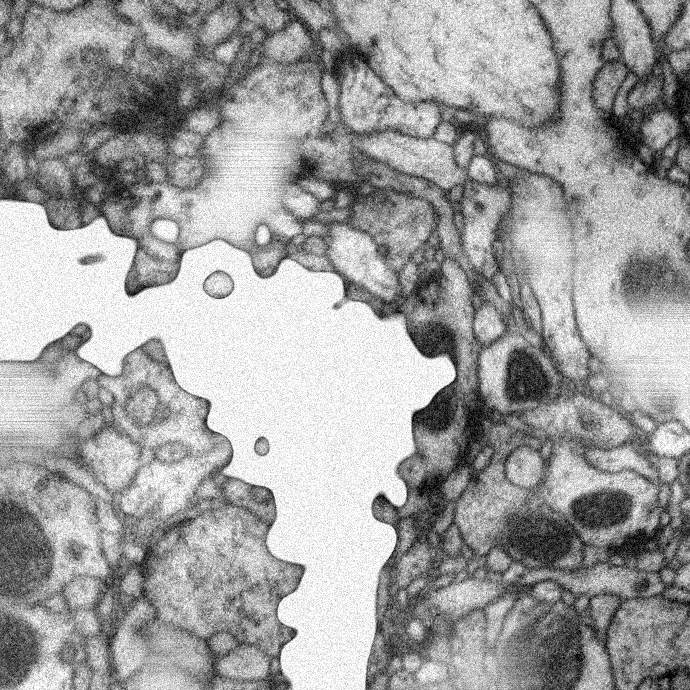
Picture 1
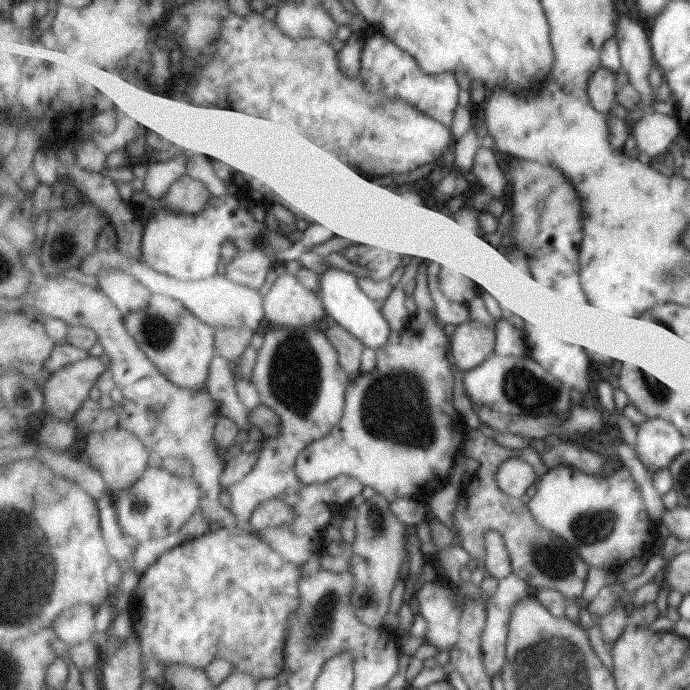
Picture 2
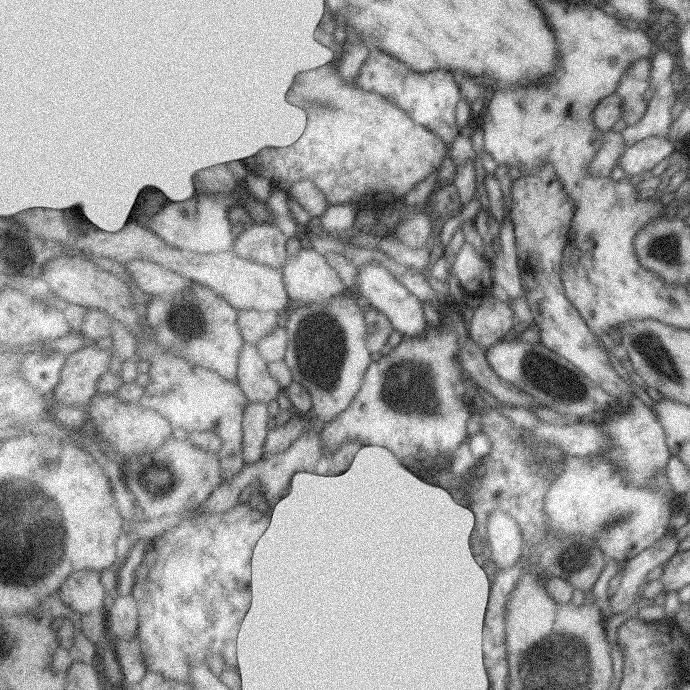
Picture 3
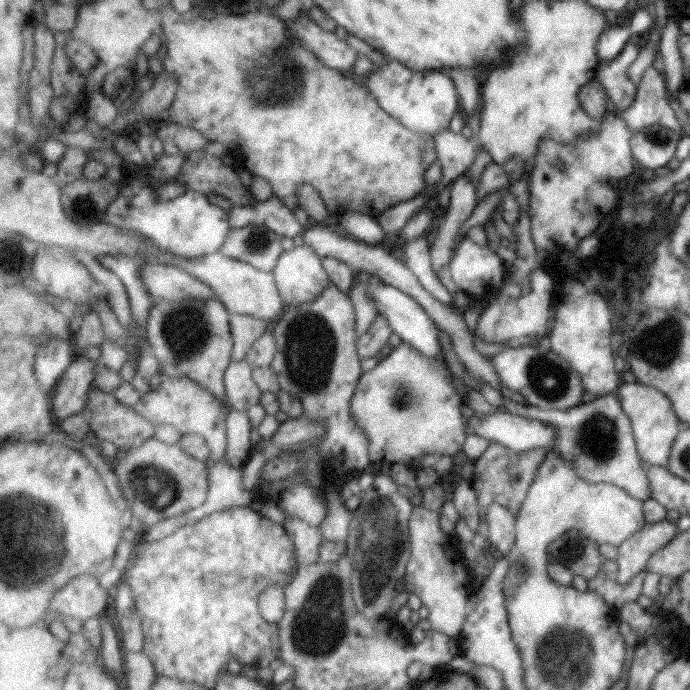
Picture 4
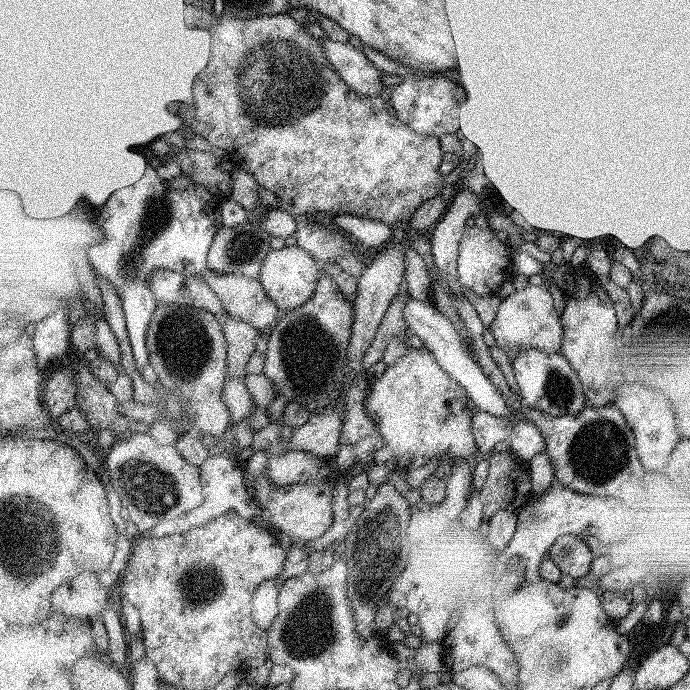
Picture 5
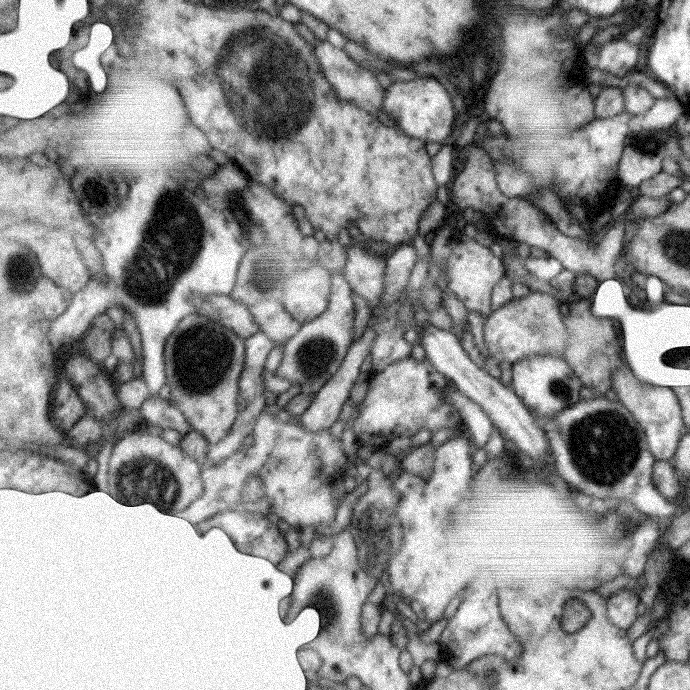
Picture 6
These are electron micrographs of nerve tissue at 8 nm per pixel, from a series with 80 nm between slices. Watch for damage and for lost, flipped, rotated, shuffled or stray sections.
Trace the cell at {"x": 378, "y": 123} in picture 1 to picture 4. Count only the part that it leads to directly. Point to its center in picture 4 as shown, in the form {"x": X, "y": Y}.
{"x": 426, "y": 101}

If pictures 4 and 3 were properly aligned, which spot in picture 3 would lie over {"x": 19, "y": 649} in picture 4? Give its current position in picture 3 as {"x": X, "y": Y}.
{"x": 21, "y": 645}

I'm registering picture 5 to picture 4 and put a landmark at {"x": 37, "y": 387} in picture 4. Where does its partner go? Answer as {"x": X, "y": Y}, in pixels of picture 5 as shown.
{"x": 32, "y": 382}

